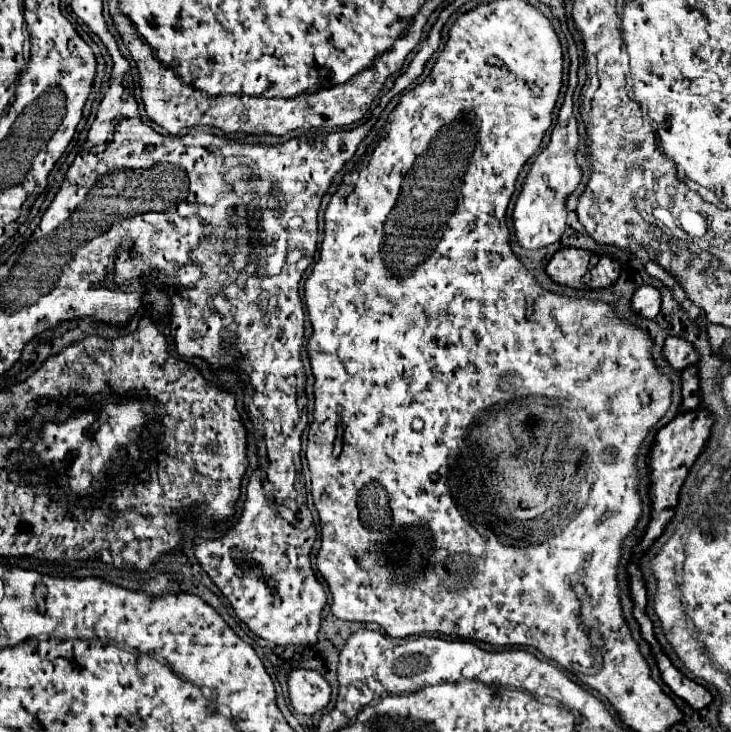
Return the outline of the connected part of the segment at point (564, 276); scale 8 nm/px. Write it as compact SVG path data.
M563 247L551 257L547 265L547 273L553 281L579 289L581 277L587 273L589 259L591 259L591 251L587 249Z

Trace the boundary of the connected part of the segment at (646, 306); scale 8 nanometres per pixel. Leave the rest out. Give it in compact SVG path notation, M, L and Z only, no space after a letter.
M643 285L633 293L633 311L641 313L647 319L657 317L661 309L661 293L653 285Z

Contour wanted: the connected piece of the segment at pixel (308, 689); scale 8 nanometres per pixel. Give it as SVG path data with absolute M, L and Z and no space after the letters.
M296 669L287 677L289 699L297 713L315 713L327 707L331 699L331 685L319 672L309 669Z

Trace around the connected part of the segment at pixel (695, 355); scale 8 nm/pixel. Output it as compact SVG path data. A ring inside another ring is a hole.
M667 337L665 341L665 359L679 371L699 361L699 351L683 337Z

